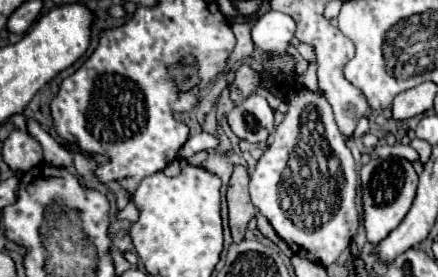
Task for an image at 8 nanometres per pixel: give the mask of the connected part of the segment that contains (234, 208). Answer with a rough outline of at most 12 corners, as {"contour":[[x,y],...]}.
{"contour":[[234,168],[226,192],[232,240],[244,240],[256,208],[248,196],[248,172]]}

